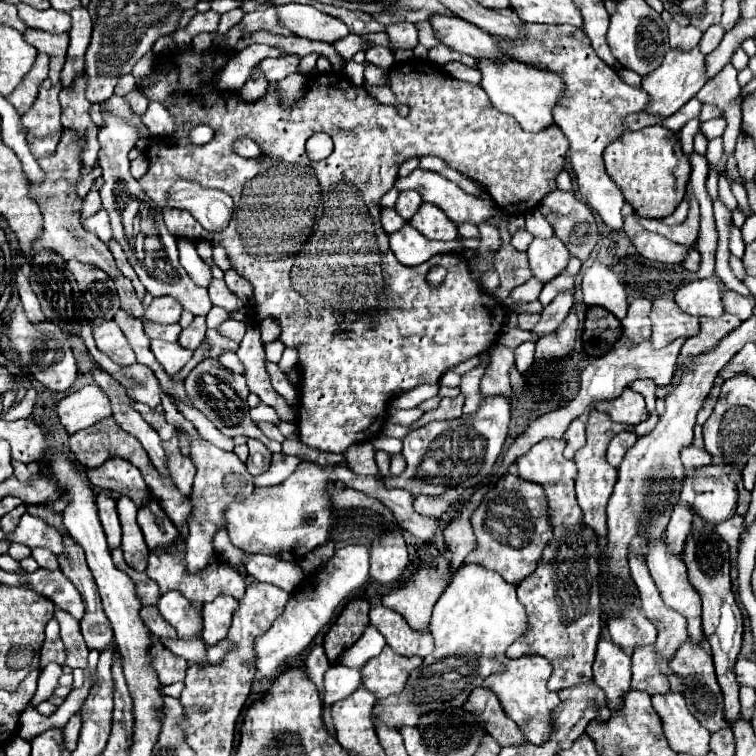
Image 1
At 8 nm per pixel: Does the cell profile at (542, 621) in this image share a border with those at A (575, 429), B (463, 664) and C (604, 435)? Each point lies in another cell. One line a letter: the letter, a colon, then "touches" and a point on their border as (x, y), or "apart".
A: touches (563, 450)
B: touches (525, 616)
C: touches (580, 506)

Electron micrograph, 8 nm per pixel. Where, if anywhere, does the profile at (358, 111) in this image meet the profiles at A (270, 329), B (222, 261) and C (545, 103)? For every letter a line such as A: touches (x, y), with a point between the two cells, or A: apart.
A: touches (277, 323)
B: touches (224, 249)
C: touches (509, 113)

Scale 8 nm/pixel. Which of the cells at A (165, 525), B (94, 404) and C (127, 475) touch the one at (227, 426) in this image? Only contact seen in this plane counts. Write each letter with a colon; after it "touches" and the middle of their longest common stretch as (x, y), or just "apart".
A: apart
B: apart
C: apart

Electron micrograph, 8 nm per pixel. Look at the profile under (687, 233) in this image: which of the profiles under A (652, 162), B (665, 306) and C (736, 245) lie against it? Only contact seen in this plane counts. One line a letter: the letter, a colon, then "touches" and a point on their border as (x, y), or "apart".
A: touches (648, 217)
B: apart
C: apart

